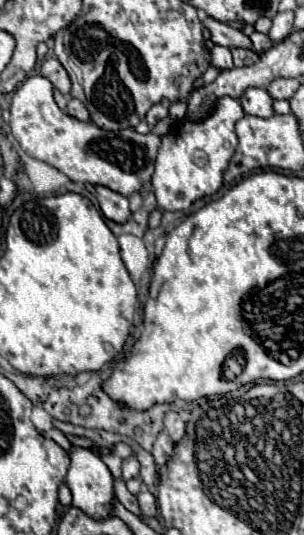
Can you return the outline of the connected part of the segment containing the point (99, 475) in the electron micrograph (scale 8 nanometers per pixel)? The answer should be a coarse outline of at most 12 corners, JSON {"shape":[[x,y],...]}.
{"shape":[[89,449],[69,451],[71,505],[93,519],[113,511],[113,477]]}

